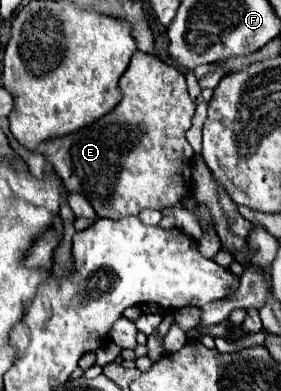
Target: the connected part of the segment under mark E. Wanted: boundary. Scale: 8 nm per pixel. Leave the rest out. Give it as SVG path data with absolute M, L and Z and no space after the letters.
M136 51L130 61L130 67L120 77L120 89L124 97L114 111L84 129L44 141L36 147L36 153L44 155L46 161L52 163L56 173L62 177L66 189L70 193L84 195L94 207L96 215L108 219L138 215L142 209L162 211L166 207L176 205L180 197L184 197L191 189L191 186L188 186L191 185L191 179L184 179L182 169L186 165L190 167L190 160L195 154L184 133L192 125L196 105L192 103L186 91L184 75L176 67L162 63L158 57L150 57L142 51Z

